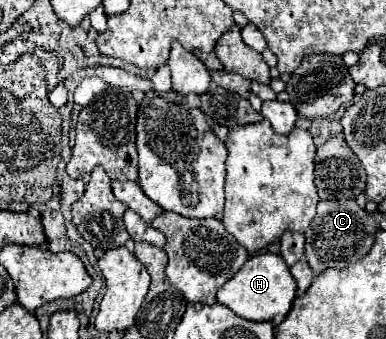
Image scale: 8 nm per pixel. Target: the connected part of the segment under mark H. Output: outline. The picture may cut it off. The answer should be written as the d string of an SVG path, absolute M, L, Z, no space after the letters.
M262 252L262 254L254 254L252 258L248 258L248 262L234 274L234 278L230 278L220 290L218 290L218 302L228 306L236 316L252 320L252 322L268 322L278 318L284 318L290 312L292 300L296 298L296 282L284 262L284 258L280 258L280 254L270 254L270 252Z

